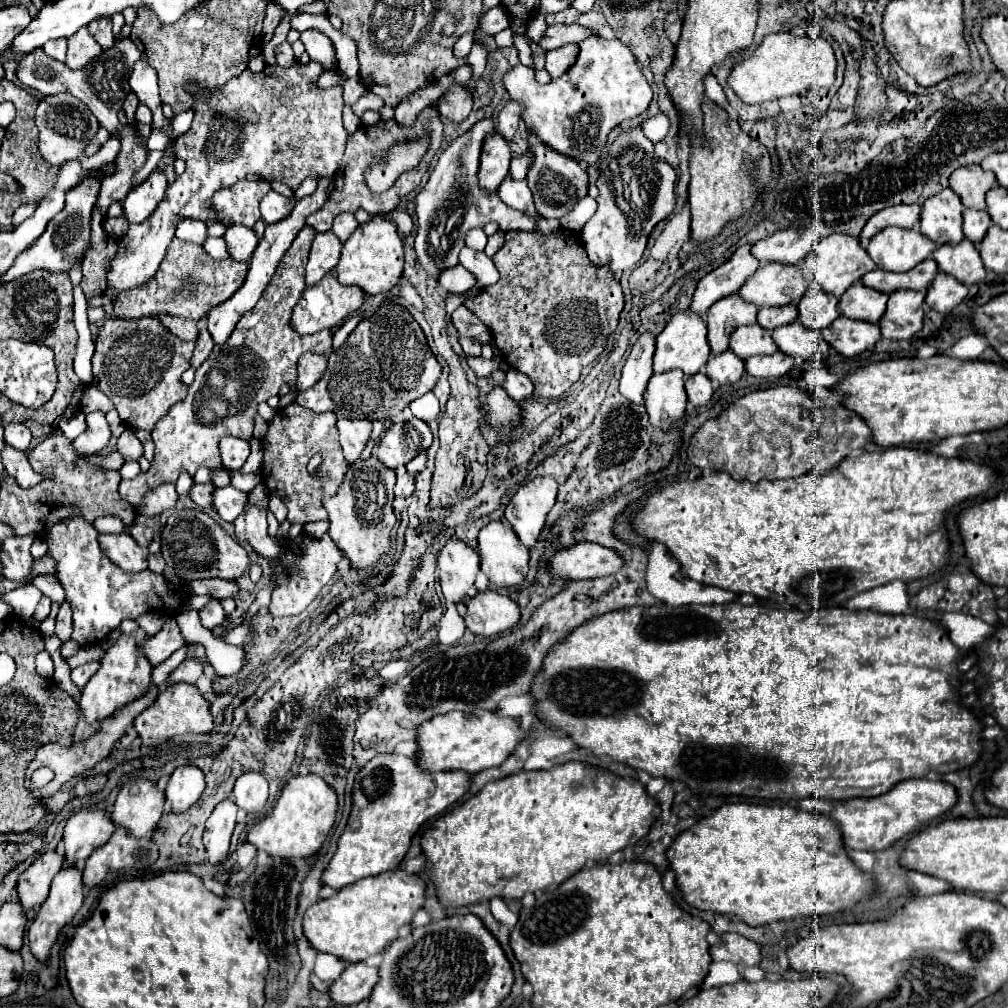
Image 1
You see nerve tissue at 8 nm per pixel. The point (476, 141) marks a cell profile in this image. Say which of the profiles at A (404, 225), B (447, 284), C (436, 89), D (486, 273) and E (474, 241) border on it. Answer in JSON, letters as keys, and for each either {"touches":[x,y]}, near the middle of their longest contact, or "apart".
{"A":{"touches":[414,226]},"B":{"touches":[446,269]},"C":"apart","D":{"touches":[458,255]},"E":{"touches":[468,231]}}

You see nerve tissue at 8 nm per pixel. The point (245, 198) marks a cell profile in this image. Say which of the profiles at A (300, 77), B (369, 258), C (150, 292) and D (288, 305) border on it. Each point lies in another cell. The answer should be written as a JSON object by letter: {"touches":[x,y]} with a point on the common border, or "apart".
{"A":{"touches":[214,196]},"B":"apart","C":"apart","D":"apart"}

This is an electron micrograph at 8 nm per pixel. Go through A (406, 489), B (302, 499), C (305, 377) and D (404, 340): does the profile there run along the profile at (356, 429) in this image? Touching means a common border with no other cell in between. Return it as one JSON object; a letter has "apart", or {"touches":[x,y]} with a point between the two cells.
{"A":"apart","B":{"touches":[340,443]},"C":"apart","D":{"touches":[355,418]}}

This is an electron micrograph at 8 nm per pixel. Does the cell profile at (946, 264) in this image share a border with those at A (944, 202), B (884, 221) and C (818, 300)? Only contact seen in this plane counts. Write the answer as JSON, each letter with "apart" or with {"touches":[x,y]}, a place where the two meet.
{"A":{"touches":[951,244]},"B":"apart","C":"apart"}

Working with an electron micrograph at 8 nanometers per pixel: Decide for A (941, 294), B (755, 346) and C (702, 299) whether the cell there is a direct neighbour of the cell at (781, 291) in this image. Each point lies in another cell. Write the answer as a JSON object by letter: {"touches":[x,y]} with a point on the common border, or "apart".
{"A":"apart","B":"apart","C":{"touches":[749,278]}}

